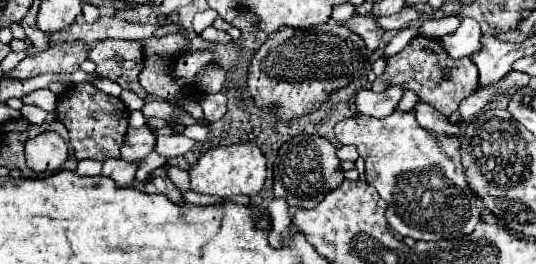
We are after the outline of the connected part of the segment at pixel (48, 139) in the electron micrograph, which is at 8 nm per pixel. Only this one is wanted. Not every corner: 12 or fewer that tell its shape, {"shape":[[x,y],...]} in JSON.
{"shape":[[55,131],[25,141],[27,167],[57,171],[67,143]]}

